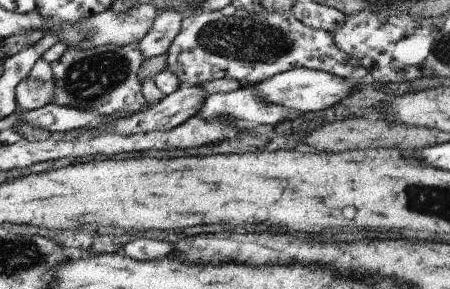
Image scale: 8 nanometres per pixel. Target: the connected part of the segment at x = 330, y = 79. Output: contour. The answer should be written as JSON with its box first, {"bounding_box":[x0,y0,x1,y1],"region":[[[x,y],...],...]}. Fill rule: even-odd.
{"bounding_box":[250,67,355,112],"region":[[[307,67],[294,68],[289,72],[276,74],[255,86],[250,86],[255,92],[259,92],[259,96],[267,102],[267,104],[277,104],[277,106],[287,106],[287,108],[295,108],[304,112],[316,112],[317,110],[325,110],[333,108],[339,104],[343,98],[347,98],[355,86],[349,87],[345,78],[339,78],[335,74],[321,72]]]}

